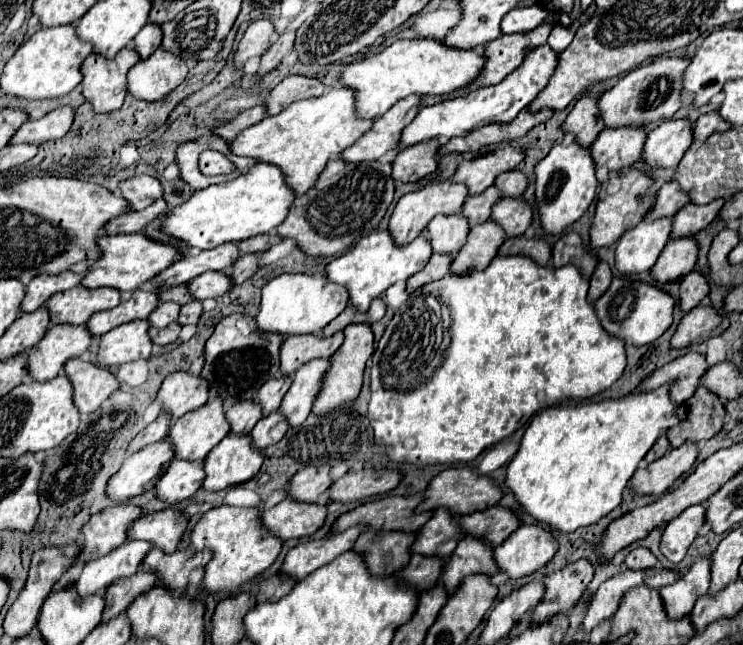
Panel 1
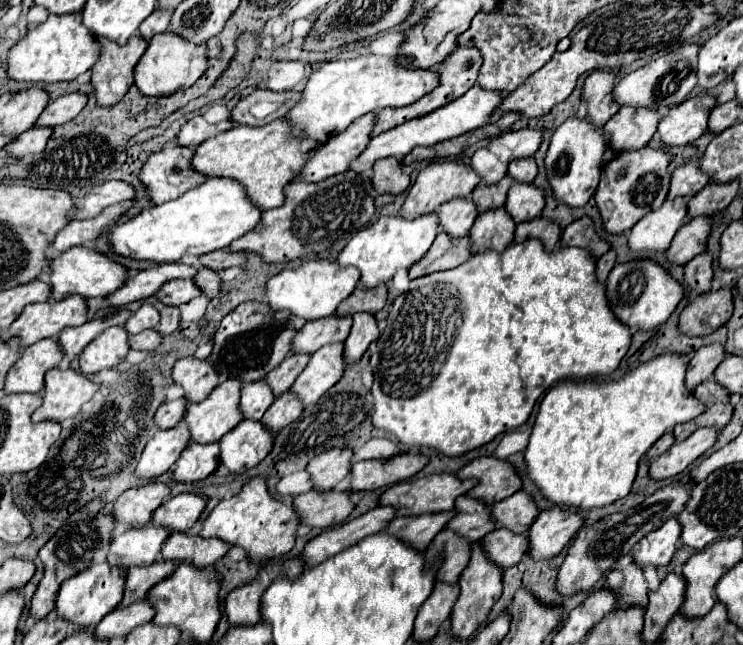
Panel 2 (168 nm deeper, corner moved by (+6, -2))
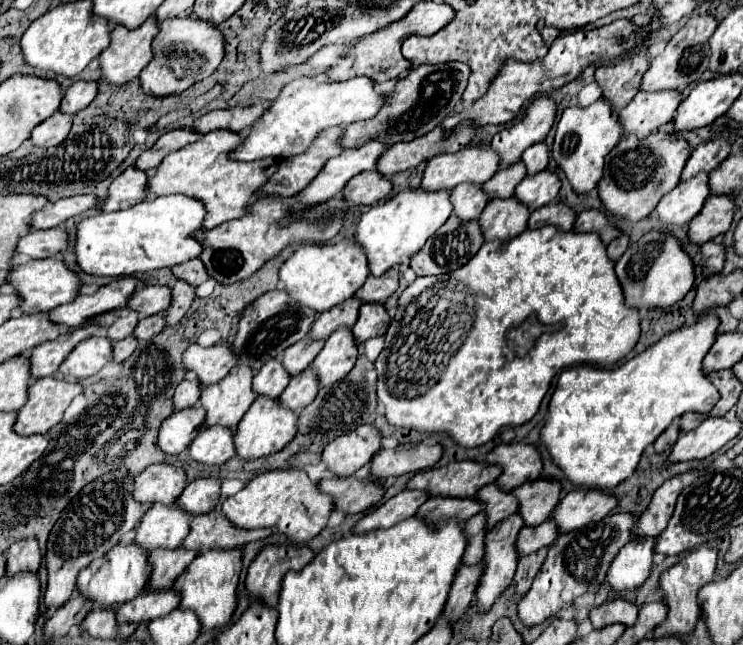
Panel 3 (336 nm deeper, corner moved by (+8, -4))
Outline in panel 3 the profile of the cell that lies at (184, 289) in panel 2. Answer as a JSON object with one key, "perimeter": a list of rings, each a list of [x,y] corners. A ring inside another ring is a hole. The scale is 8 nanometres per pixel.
{"perimeter":[[[144,285],[130,295],[126,309],[138,313],[140,317],[150,317],[150,315],[162,313],[168,305],[170,305],[170,289],[168,287]]]}

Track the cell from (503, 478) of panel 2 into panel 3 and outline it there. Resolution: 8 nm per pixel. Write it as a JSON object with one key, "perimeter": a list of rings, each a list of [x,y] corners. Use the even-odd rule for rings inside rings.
{"perimeter":[[[512,443],[498,445],[488,453],[484,465],[500,465],[504,471],[498,477],[498,487],[512,491],[526,481],[534,481],[542,471],[542,457],[530,443]]]}

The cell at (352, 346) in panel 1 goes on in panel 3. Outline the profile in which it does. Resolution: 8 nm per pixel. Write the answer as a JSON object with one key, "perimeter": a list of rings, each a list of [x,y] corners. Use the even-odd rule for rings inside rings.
{"perimeter":[[[364,303],[360,307],[360,317],[352,327],[356,343],[364,343],[372,337],[384,335],[388,329],[388,323],[390,323],[390,317],[382,303]]]}

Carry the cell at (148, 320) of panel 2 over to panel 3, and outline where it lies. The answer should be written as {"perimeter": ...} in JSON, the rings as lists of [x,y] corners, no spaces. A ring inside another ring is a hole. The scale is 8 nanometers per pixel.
{"perimeter":[[[128,313],[126,317],[116,319],[116,321],[106,329],[106,337],[108,337],[110,341],[120,341],[120,339],[132,335],[132,331],[134,331],[138,319],[140,319],[140,317],[134,315],[134,313]]]}

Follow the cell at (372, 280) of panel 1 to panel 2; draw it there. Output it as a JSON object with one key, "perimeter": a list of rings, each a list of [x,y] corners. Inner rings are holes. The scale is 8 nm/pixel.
{"perimeter":[[[436,213],[418,217],[414,221],[402,219],[400,215],[380,217],[376,223],[364,227],[348,241],[348,245],[338,255],[338,265],[340,267],[354,265],[362,273],[360,285],[364,289],[374,289],[380,283],[388,283],[398,269],[410,269],[416,261],[420,261],[430,249],[436,233],[438,233]]]}

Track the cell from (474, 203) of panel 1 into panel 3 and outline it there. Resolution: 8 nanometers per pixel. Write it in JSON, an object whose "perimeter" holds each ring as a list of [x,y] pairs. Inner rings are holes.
{"perimeter":[[[516,161],[504,169],[500,169],[492,179],[488,179],[482,187],[490,195],[490,199],[496,197],[512,197],[516,185],[526,177],[526,165],[522,161]]]}

